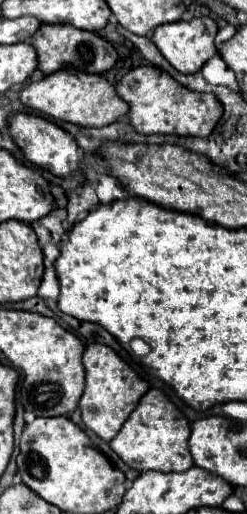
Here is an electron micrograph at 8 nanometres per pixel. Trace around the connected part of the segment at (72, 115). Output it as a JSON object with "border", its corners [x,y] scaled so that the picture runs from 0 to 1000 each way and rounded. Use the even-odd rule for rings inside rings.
{"border":[[[291,130],[243,134],[211,146],[186,146],[170,158],[121,161],[81,177],[81,196],[162,224],[332,247],[421,247],[518,220],[518,200],[470,181],[470,169],[429,150],[381,142],[332,146],[332,138],[308,138]]]}

